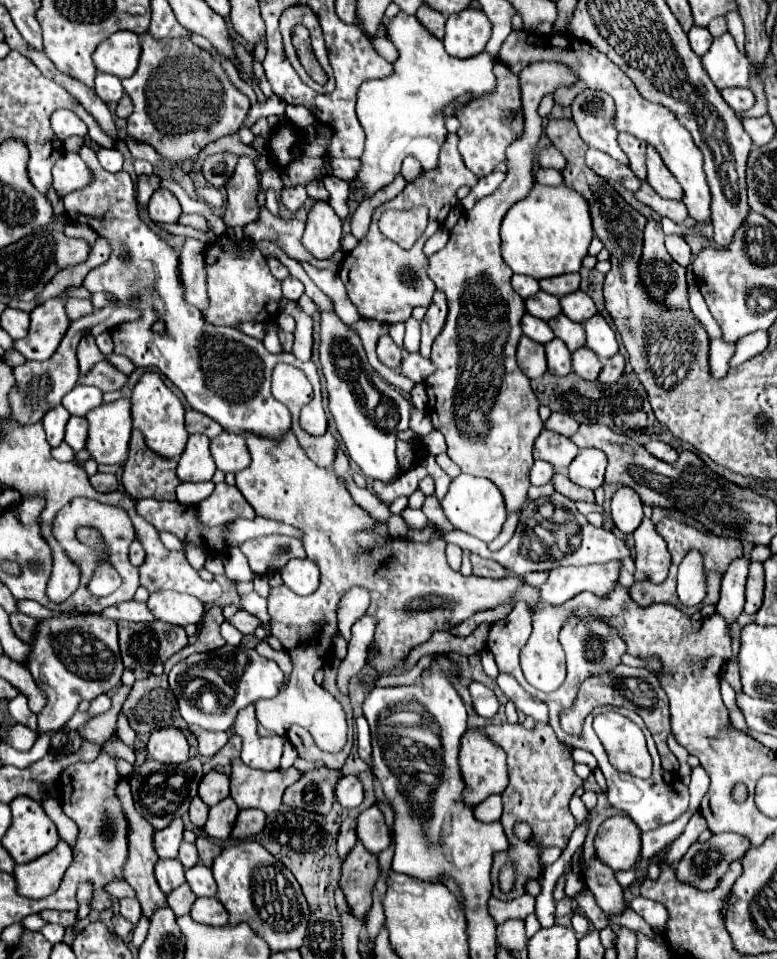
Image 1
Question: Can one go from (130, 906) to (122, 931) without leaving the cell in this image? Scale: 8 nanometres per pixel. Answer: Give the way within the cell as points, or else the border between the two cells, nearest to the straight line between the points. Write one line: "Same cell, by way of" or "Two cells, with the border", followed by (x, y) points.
Two cells, with the border (119, 913), (122, 916), (124, 916), (124, 918), (130, 920), (130, 922), (133, 925), (135, 925)

